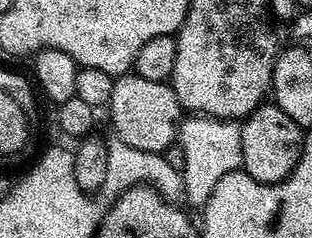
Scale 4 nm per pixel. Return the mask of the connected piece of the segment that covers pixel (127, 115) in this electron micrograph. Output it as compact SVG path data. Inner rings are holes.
M134 72L116 77L109 113L116 139L124 141L131 148L154 154L164 153L169 147L176 145L179 123L185 117L183 105L177 100L171 85L157 80L145 80L145 76Z

